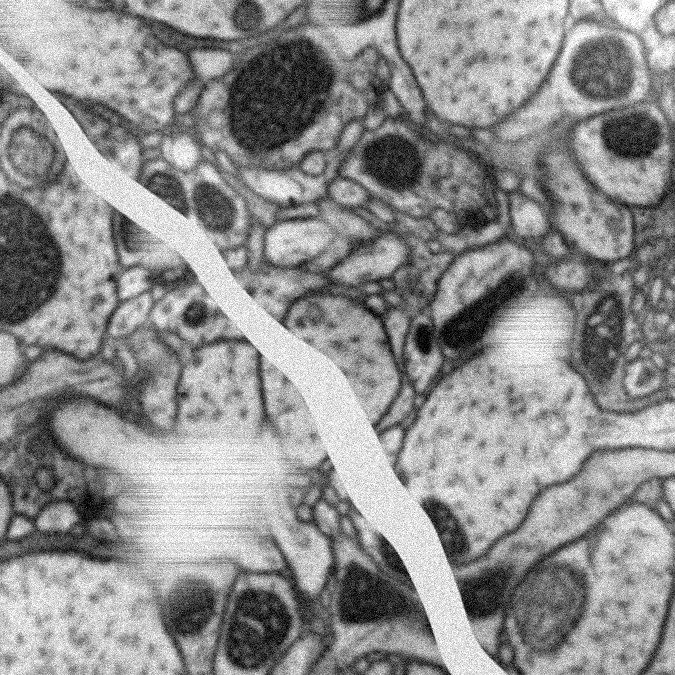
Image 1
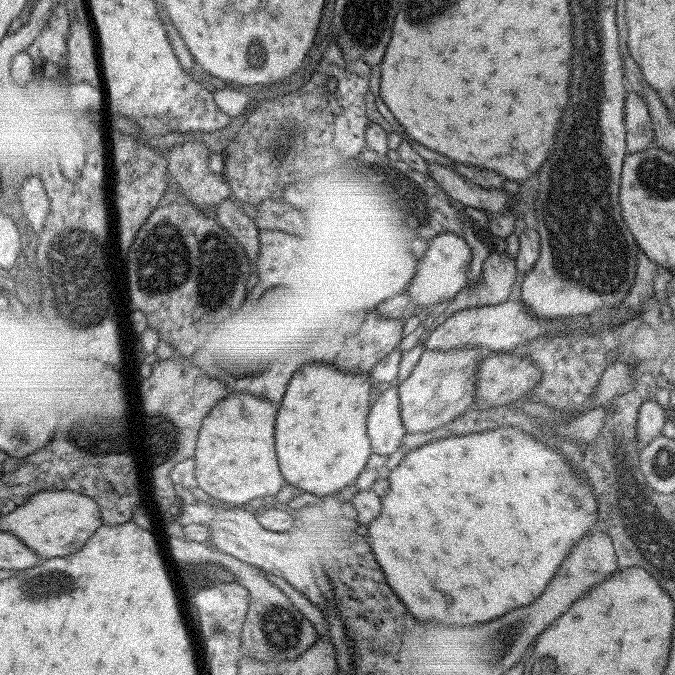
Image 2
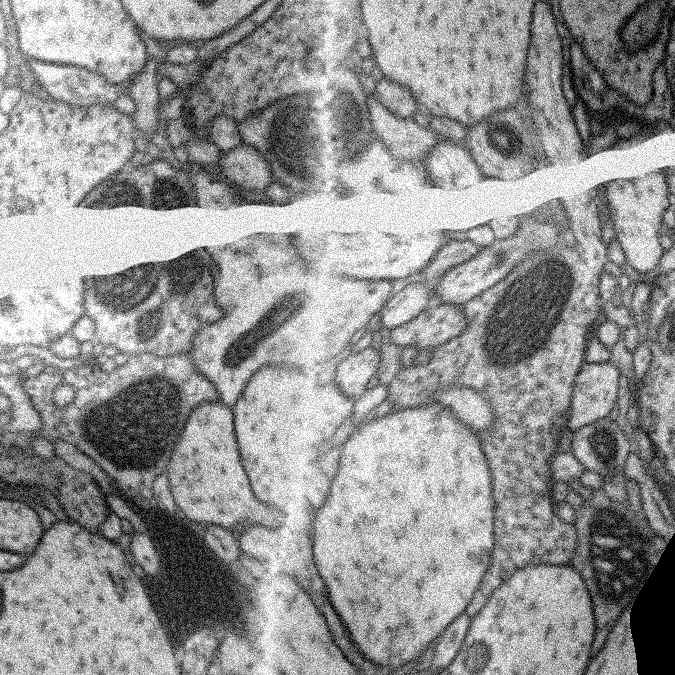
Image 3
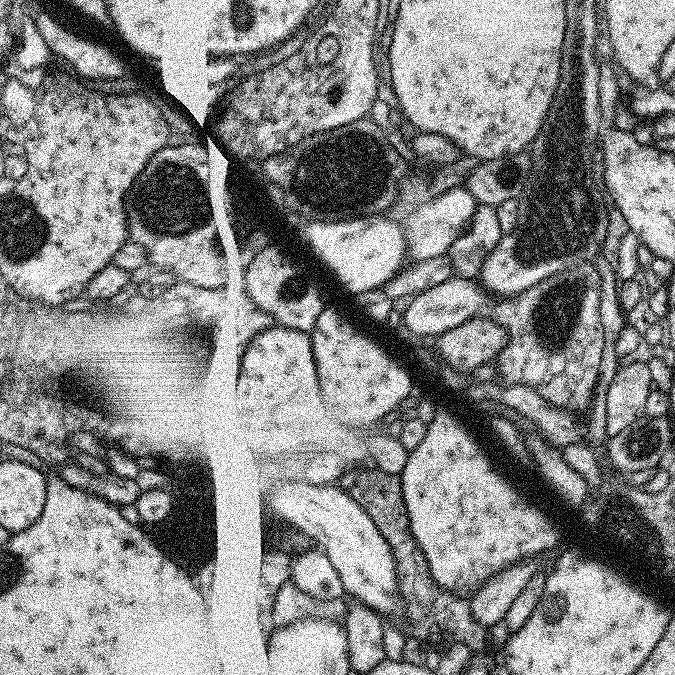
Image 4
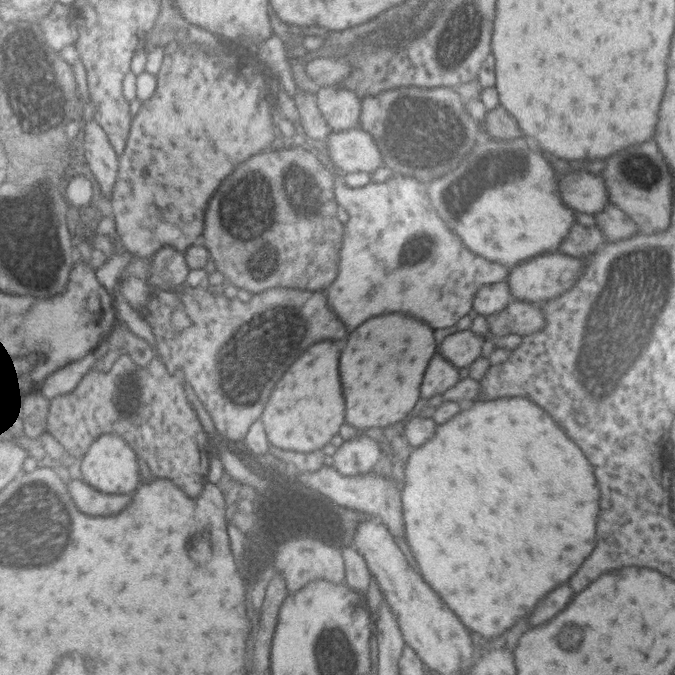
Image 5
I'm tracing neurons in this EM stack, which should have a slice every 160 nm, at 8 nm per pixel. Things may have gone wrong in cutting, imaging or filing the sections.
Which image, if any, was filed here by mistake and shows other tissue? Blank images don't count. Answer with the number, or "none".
none

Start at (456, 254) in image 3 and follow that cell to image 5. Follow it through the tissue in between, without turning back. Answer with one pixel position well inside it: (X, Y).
(581, 241)

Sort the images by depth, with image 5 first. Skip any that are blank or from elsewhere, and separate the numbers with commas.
5, 3, 4, 2, 1

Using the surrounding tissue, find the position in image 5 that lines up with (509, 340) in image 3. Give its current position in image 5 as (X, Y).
(609, 350)

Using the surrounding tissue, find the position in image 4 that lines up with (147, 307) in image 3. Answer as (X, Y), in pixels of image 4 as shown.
(208, 234)

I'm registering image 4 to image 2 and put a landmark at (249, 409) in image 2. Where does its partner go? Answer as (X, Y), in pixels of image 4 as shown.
(279, 338)

